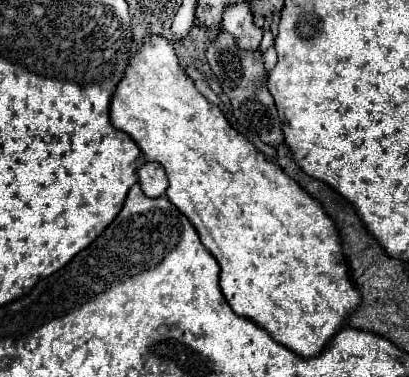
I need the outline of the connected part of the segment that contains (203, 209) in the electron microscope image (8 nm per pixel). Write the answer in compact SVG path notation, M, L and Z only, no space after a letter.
M146 35L142 45L132 51L130 63L128 63L122 79L118 81L118 87L114 89L114 95L112 95L112 101L110 101L110 123L116 129L122 129L124 133L128 133L134 139L134 143L140 147L146 161L156 161L156 163L164 165L164 171L168 175L166 197L170 199L170 203L174 203L190 219L190 223L194 225L194 229L200 235L202 245L218 261L218 265L220 265L220 289L222 289L226 301L230 303L232 311L238 313L240 317L246 317L246 319L254 321L262 329L266 329L274 341L278 341L284 347L292 349L300 357L308 359L308 357L316 357L318 353L322 353L322 347L326 347L328 341L340 331L340 327L344 325L344 319L348 317L348 313L354 311L360 305L360 293L352 287L352 283L348 279L348 267L346 267L344 257L342 257L338 231L336 231L334 223L328 219L328 215L324 213L324 209L318 201L314 201L306 191L302 191L302 187L294 179L290 179L278 165L274 165L270 159L266 159L244 135L234 131L230 127L230 123L226 121L224 113L214 103L210 103L204 95L200 95L200 91L194 87L192 79L180 67L176 51L174 51L174 43L170 39L166 39L162 35Z

